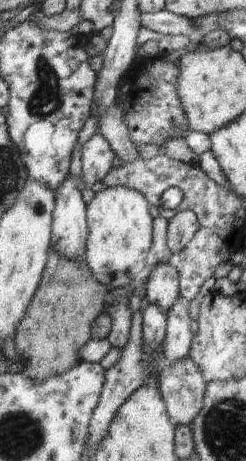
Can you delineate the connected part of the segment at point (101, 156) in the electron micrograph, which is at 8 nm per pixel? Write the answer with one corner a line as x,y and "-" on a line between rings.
95,133
80,149
82,172
80,181
83,186
92,187
94,183
101,183
102,179
113,168
116,153
109,142
99,133

